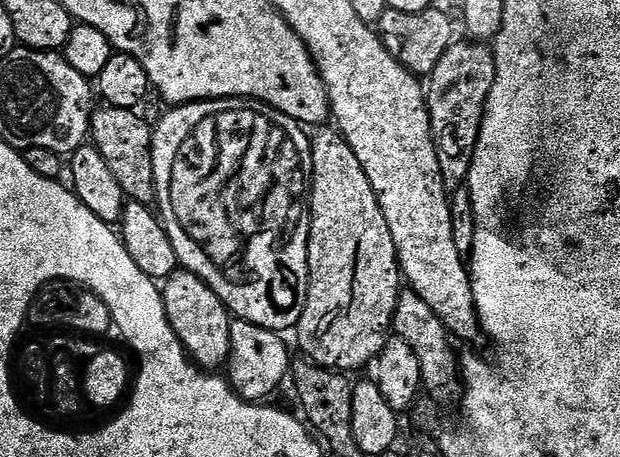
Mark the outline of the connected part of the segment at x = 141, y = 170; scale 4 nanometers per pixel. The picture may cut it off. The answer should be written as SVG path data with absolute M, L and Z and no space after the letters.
M103 105L103 108L92 110L91 113L91 130L89 132L90 142L101 153L101 157L105 157L105 165L109 165L109 170L112 171L113 177L117 177L117 185L121 185L124 196L132 203L146 203L148 205L155 203L155 178L153 177L153 153L151 152L151 133L153 130L152 124L146 123L141 116L138 115L138 110L130 107L113 107L110 105Z

